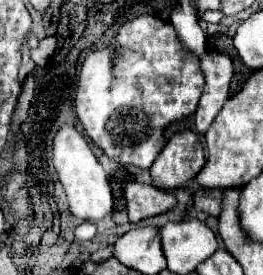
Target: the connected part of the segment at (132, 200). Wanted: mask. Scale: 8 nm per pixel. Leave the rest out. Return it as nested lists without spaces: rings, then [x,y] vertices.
[[[129,182],[125,186],[125,200],[131,222],[159,216],[163,212],[169,212],[177,204],[171,192],[163,192],[151,184],[141,184],[141,182]]]

